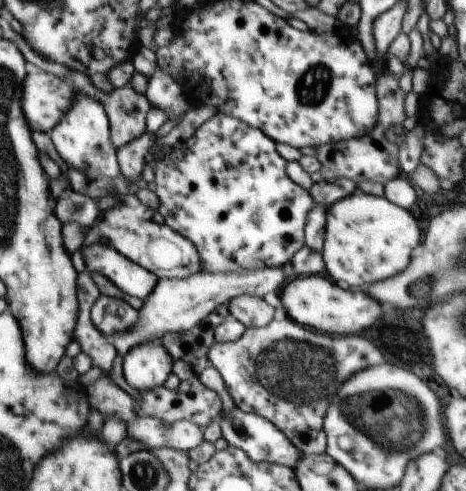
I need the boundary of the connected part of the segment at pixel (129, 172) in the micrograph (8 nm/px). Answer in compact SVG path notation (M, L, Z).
M143 133L139 138L124 144L121 148L116 148L117 164L121 166L122 179L126 181L138 181L141 179L141 170L143 170L143 156L147 150L153 146L157 137L155 133Z

